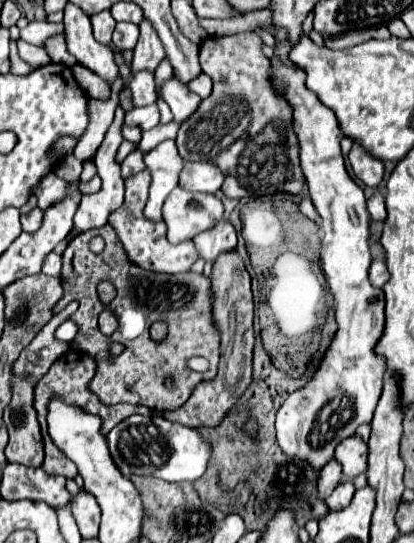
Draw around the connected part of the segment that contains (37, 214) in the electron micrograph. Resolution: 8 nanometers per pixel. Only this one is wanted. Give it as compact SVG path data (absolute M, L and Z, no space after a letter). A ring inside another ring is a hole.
M33 209L29 215L21 215L21 223L23 223L23 231L25 233L35 233L41 227L43 215L39 209Z

